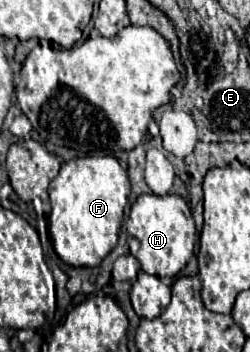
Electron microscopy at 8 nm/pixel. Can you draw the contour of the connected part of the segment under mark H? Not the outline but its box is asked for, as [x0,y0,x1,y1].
[126,194,196,278]

